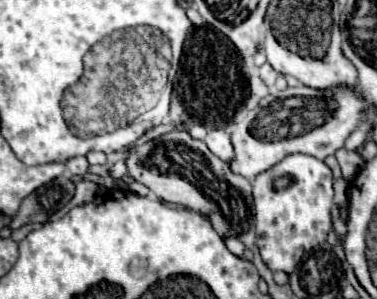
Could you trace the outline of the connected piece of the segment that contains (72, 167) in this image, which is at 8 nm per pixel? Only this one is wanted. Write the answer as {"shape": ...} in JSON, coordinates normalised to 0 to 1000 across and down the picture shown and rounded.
{"shape":[[[196,522],[175,542],[175,562],[196,582],[196,589],[228,589],[233,582],[233,535],[223,522]]]}

